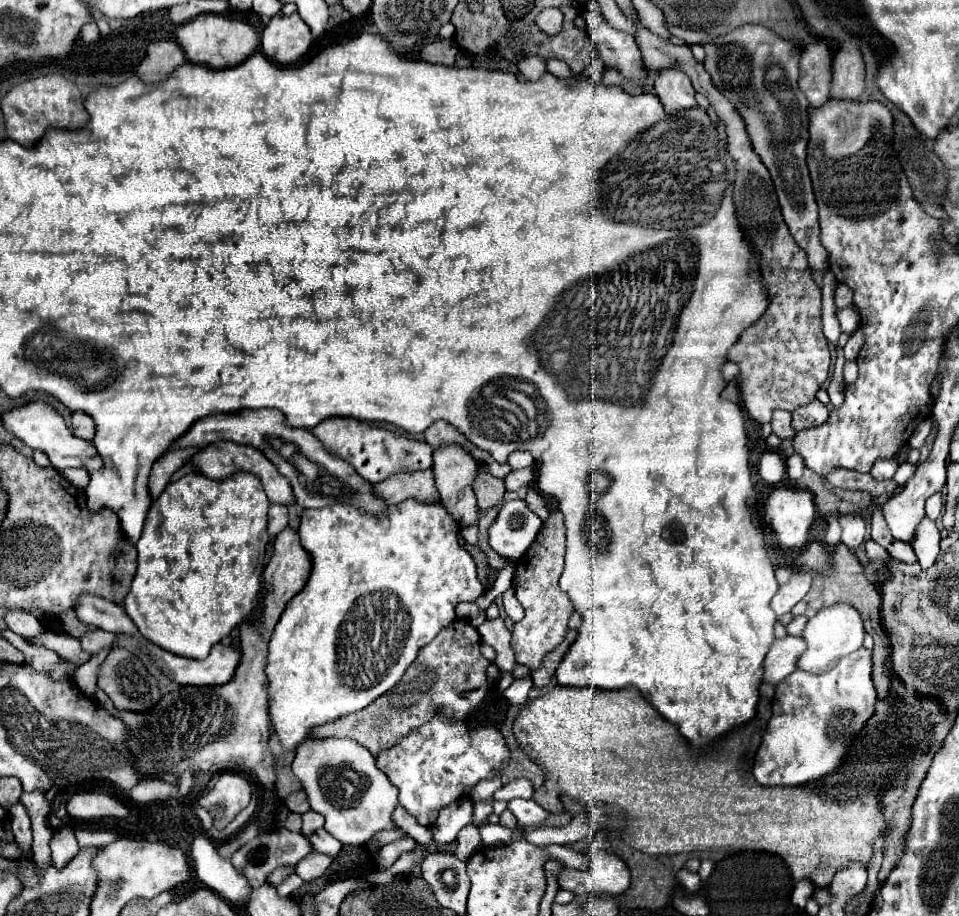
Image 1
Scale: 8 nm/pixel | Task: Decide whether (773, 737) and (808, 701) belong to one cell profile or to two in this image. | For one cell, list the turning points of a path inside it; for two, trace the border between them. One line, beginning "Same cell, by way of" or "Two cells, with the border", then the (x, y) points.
Same cell, by way of (800, 724)

